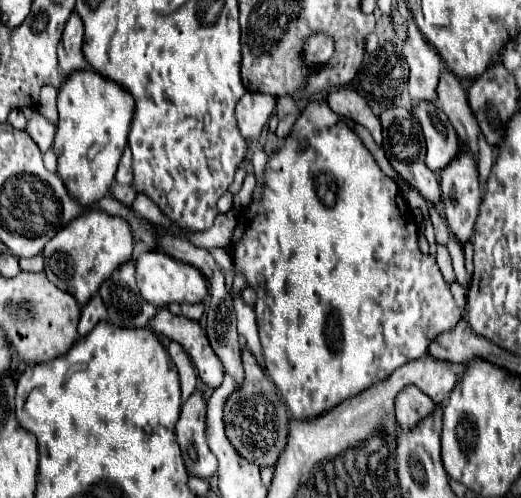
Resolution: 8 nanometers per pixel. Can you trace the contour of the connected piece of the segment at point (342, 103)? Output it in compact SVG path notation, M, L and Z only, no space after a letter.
M339 88L339 90L333 90L329 96L327 96L327 104L331 106L331 110L339 116L345 116L361 126L365 126L373 140L377 144L383 142L383 132L381 132L381 122L379 118L371 112L369 104L355 92L355 90L349 90L349 88Z

